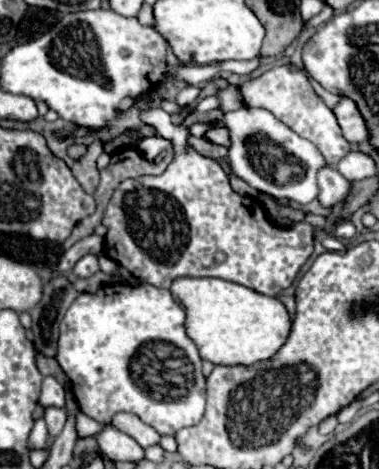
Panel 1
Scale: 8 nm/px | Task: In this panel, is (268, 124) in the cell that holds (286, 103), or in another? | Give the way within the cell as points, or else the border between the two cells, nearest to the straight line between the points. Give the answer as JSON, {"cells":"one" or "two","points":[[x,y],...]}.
{"cells":"two","points":[[244,105],[268,110],[279,122],[291,128],[299,136],[310,140],[323,153],[330,167]]}

